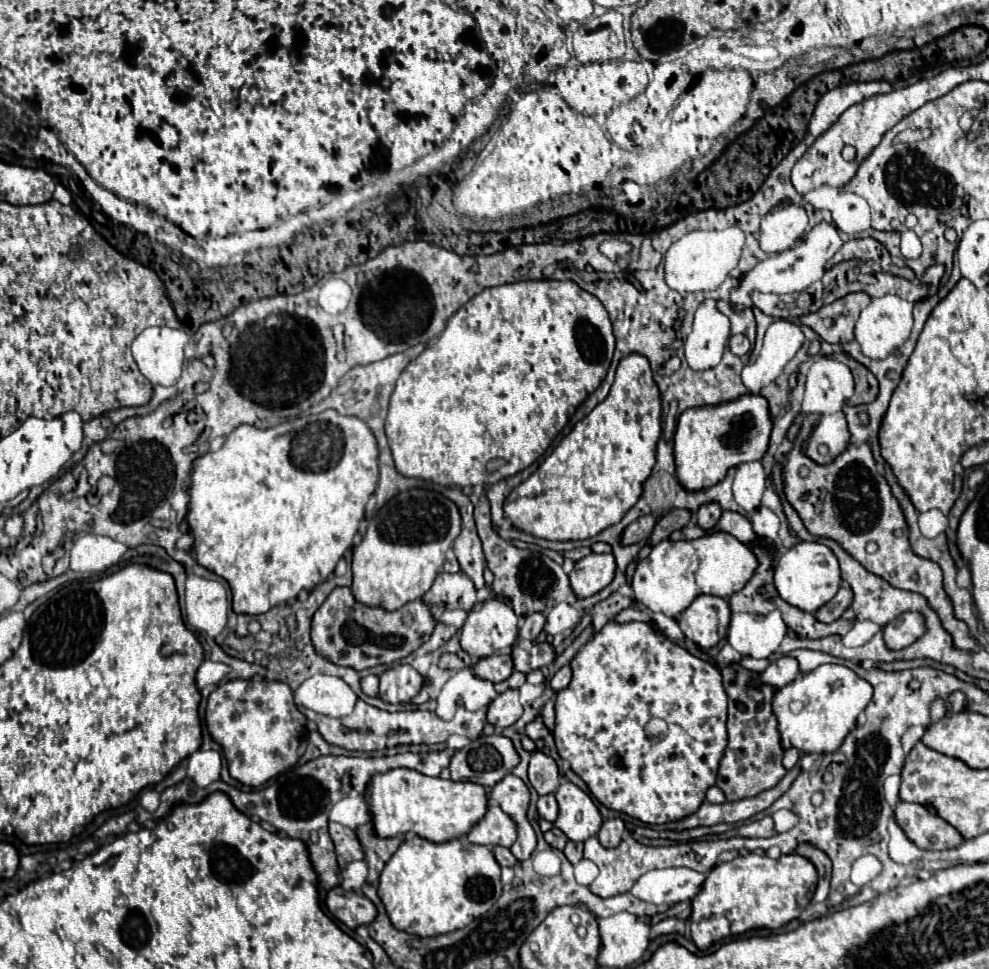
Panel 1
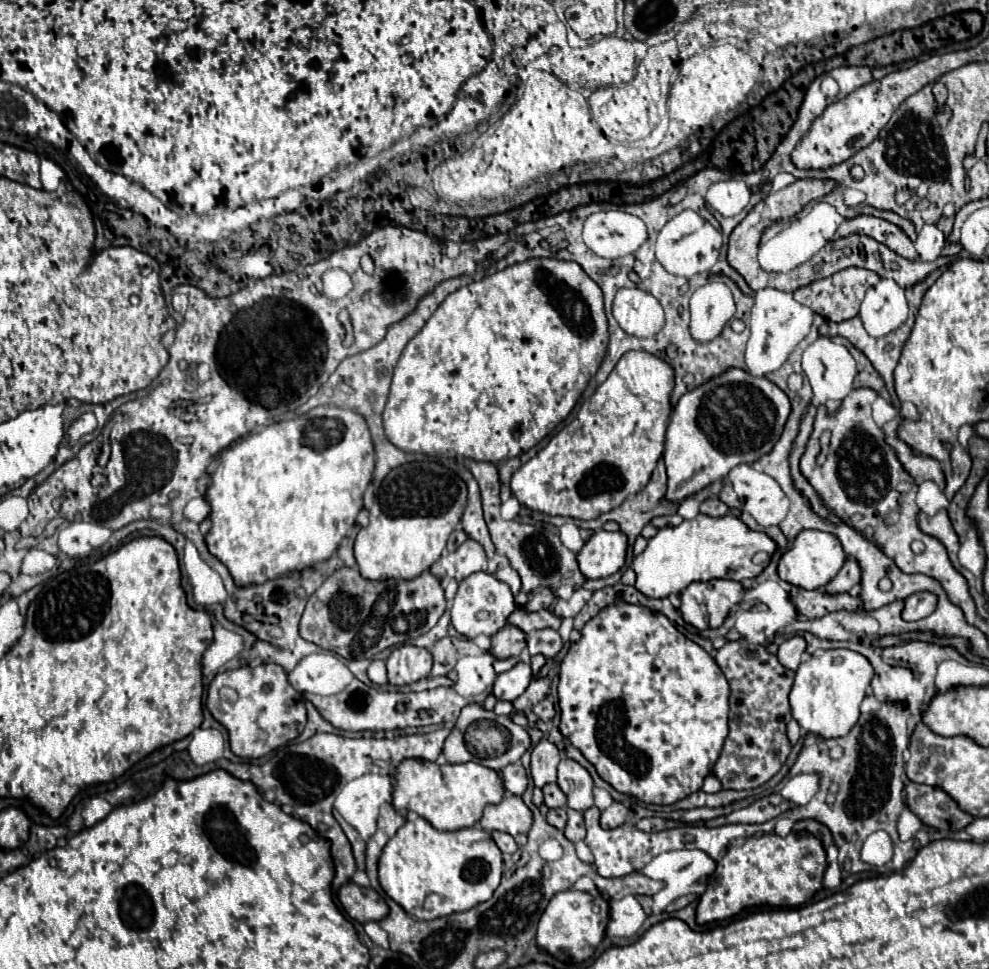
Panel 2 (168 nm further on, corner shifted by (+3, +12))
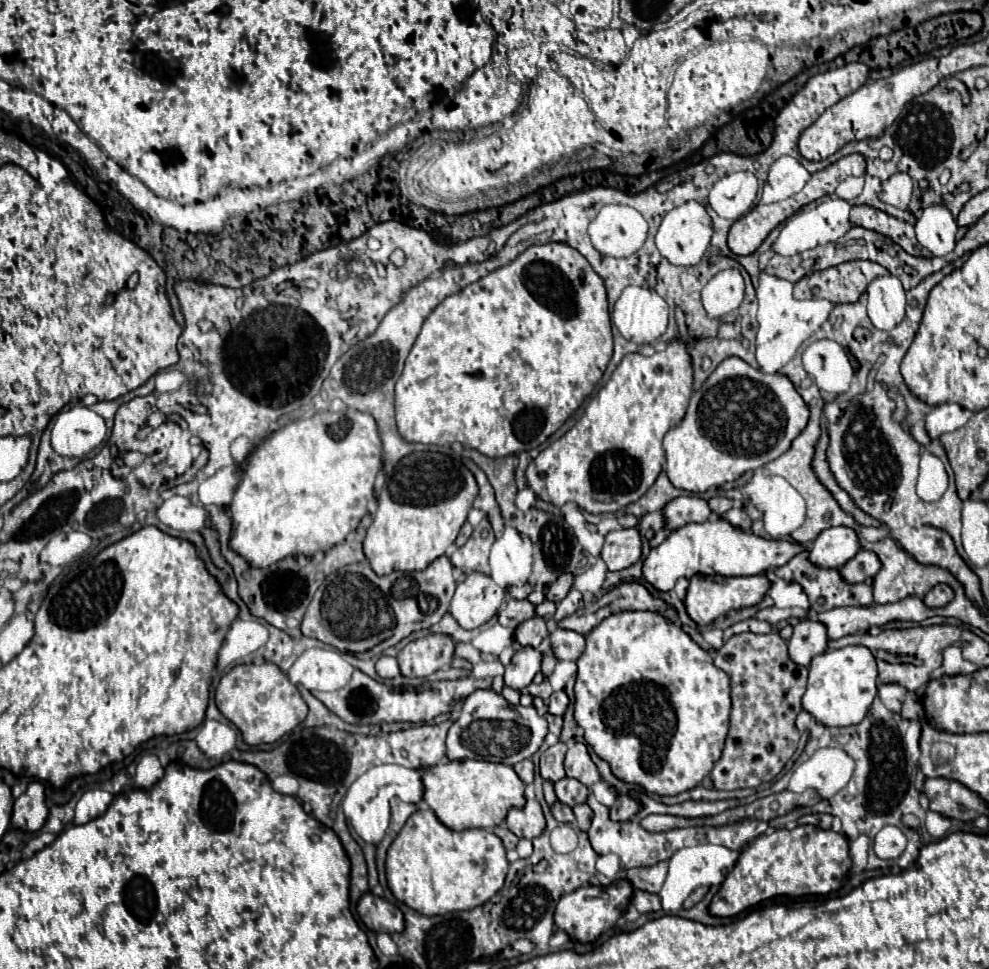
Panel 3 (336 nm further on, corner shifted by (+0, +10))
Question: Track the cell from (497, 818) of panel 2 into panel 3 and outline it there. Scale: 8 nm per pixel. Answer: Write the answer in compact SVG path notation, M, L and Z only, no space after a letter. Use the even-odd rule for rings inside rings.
M532 793L526 795L524 807L508 811L508 815L506 815L506 827L516 837L526 837L526 839L534 839L536 835L540 835L544 831L546 821L544 821L540 803L536 801L536 797Z

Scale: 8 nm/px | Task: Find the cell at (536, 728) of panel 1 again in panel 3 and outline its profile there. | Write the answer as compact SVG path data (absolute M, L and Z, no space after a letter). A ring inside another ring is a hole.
M564 691L554 693L554 695L550 697L550 701L548 701L548 713L552 713L552 715L562 717L564 711L566 711L566 707L568 707L568 697L566 697Z

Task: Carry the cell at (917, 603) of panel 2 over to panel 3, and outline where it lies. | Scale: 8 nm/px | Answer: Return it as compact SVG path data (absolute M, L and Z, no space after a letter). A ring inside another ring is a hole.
M936 585L924 595L922 601L924 601L926 607L934 609L934 607L944 607L946 603L950 603L952 597L954 597L954 593L952 593L952 589L948 585Z

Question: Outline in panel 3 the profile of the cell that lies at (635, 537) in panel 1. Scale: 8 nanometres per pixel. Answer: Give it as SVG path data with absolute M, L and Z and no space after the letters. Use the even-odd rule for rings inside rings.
M728 357L714 369L714 373L704 381L704 385L694 391L680 425L666 433L666 475L674 487L690 493L704 493L708 487L718 487L726 481L734 481L742 473L754 471L786 453L792 439L796 439L796 435L806 427L808 415L810 413L806 403L802 401L794 385L788 381L788 377L778 373L764 375L760 369L750 367L740 357Z

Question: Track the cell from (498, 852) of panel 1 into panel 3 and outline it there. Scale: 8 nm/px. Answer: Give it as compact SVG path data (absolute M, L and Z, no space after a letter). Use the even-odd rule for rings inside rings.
M498 825L498 827L494 827L494 833L502 839L502 843L504 843L506 849L514 849L514 847L516 847L518 837L516 837L516 835L506 827L506 825Z

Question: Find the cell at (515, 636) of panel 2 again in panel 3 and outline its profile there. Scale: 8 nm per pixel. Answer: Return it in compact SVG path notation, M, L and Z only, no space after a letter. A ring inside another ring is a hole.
M542 617L528 619L520 623L514 631L514 641L518 641L522 647L538 647L544 637L548 637L548 629Z

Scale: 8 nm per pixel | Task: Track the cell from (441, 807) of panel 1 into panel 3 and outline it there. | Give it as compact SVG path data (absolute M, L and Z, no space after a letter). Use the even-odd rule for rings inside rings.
M460 759L446 765L434 765L422 773L424 803L436 813L438 821L454 831L472 827L496 827L504 823L508 809L524 805L524 783L510 765L478 759Z

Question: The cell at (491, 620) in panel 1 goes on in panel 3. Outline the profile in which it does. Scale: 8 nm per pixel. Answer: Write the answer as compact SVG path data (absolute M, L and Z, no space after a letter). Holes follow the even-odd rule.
M472 573L458 587L450 603L452 617L462 629L478 629L488 623L504 605L506 591L490 575Z

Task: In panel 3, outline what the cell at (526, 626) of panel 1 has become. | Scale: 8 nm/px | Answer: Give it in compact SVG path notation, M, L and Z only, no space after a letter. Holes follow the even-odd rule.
M560 575L548 589L546 589L546 599L548 601L554 601L554 603L560 603L566 593L570 591L572 587L572 575Z

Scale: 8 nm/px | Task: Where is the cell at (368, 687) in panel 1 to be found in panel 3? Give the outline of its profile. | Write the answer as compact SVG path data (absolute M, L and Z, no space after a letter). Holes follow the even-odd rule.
M380 657L376 661L376 673L380 679L388 681L388 679L394 679L400 675L400 669L398 669L398 663L396 663L396 657Z

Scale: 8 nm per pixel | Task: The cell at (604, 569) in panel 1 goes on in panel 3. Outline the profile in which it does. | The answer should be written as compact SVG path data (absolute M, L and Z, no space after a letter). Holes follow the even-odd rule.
M620 529L606 535L600 559L606 563L608 571L622 571L634 565L642 555L642 541L638 529Z

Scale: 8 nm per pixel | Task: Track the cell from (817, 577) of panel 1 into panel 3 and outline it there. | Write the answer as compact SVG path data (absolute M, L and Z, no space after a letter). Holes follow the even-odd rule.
M830 527L812 543L808 561L820 569L840 569L860 551L856 531L848 527Z

